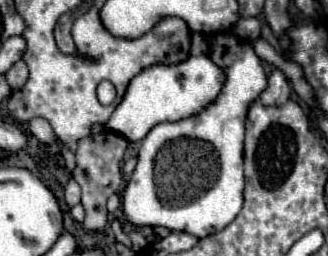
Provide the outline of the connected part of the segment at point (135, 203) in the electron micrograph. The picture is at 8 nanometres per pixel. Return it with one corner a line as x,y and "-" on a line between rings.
218,33
208,37
210,53
208,57
224,73
240,73
240,87
222,87
216,101
212,101
204,111
174,123
158,123
142,139
138,149
138,163
128,181
122,197
122,207
132,225
138,227
166,227
170,231
186,231
198,239
222,231
242,209
244,191
244,171
242,171
242,151
244,151
244,123
250,105
260,99
260,93
268,85
266,71
260,57
254,53
252,45
238,39
234,33

